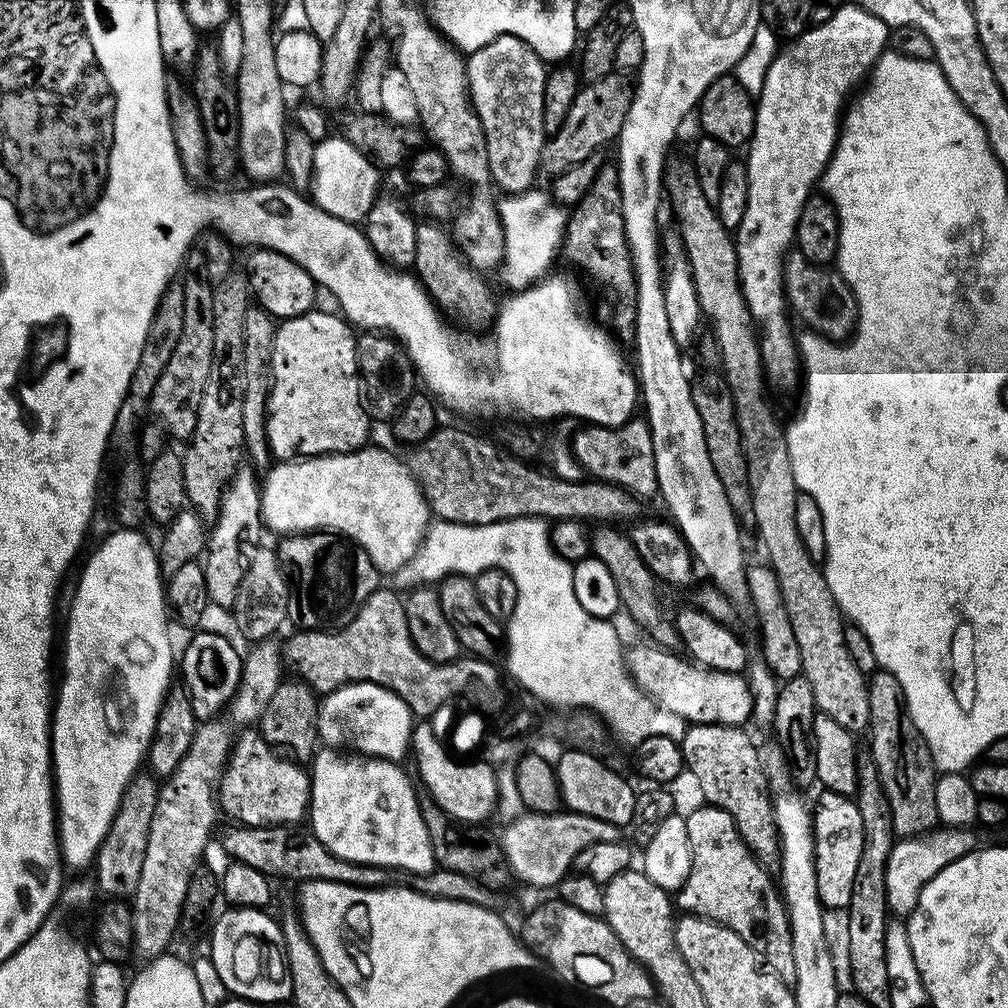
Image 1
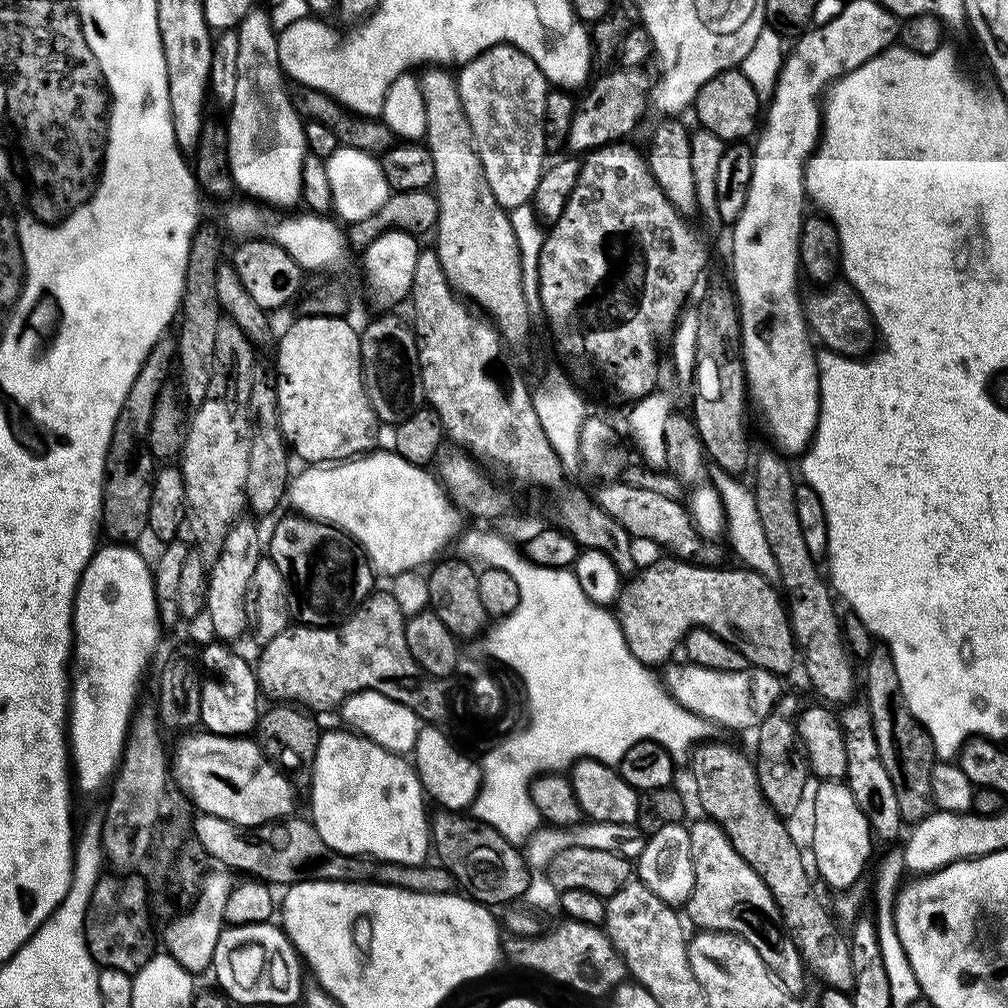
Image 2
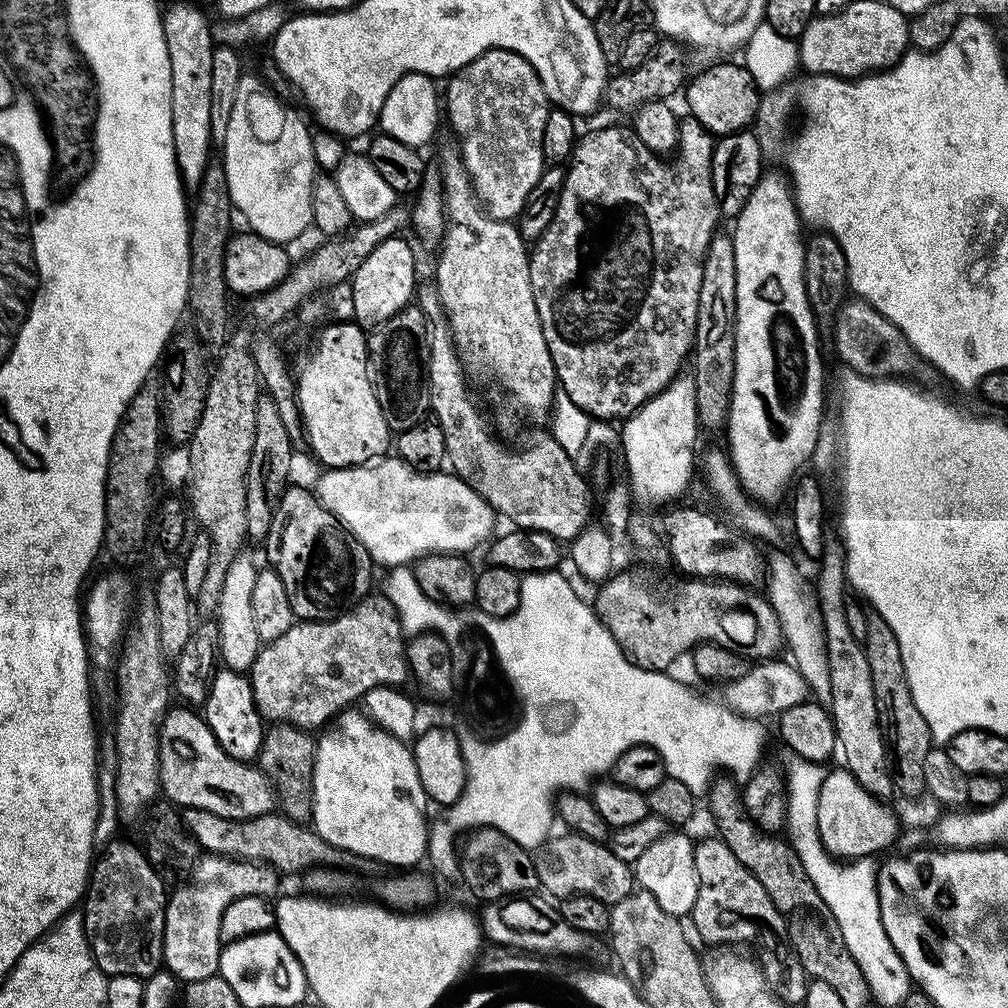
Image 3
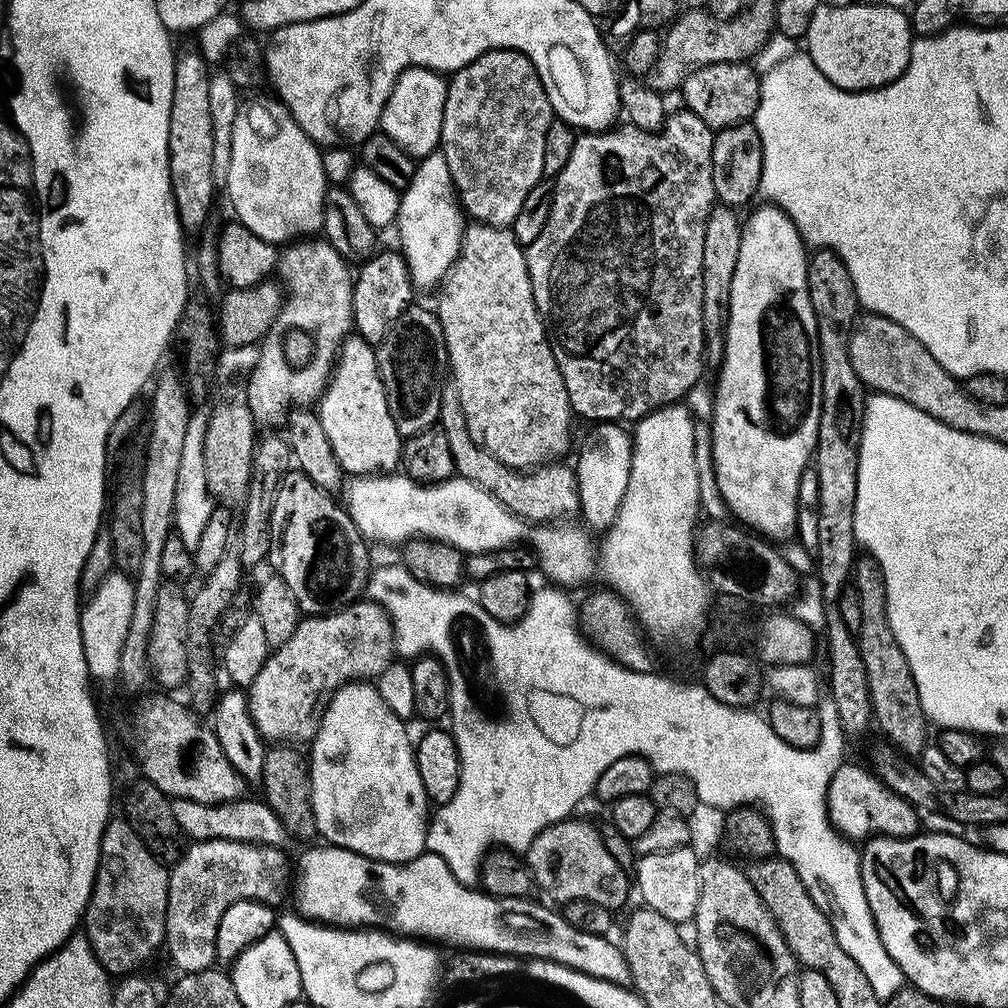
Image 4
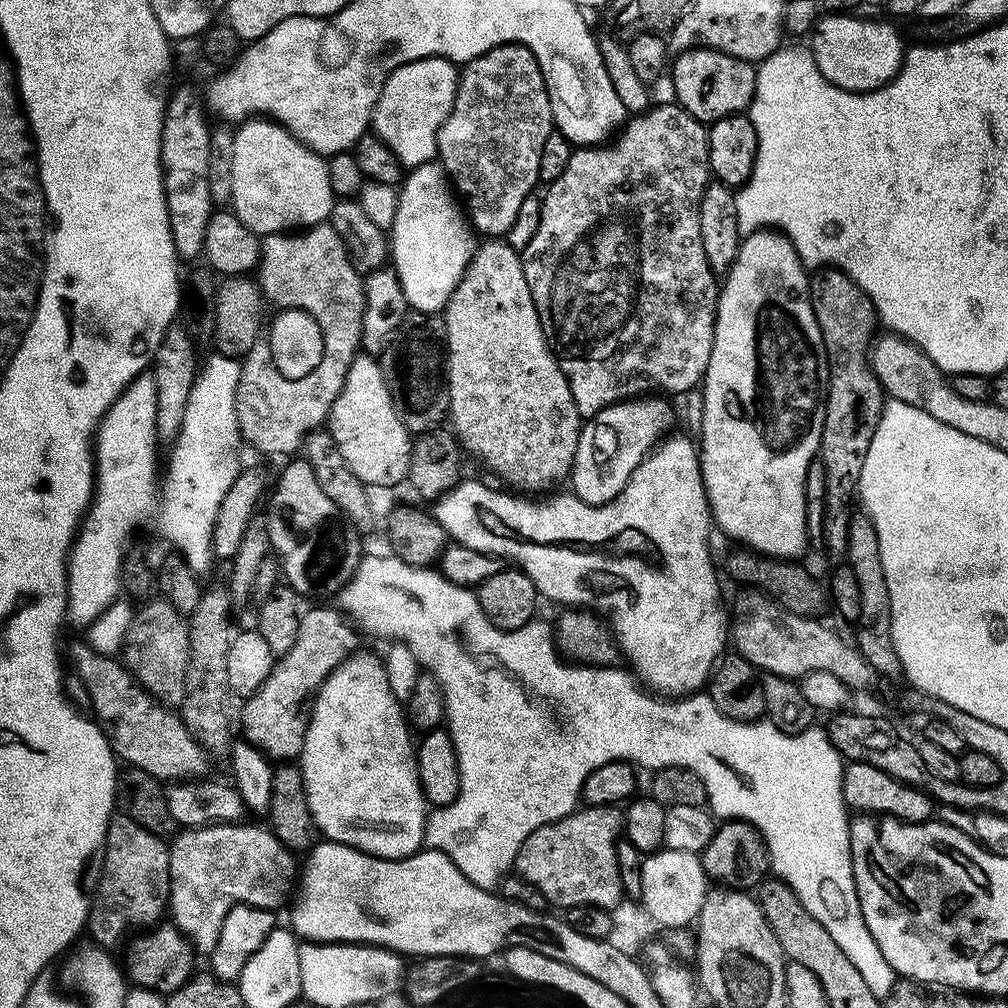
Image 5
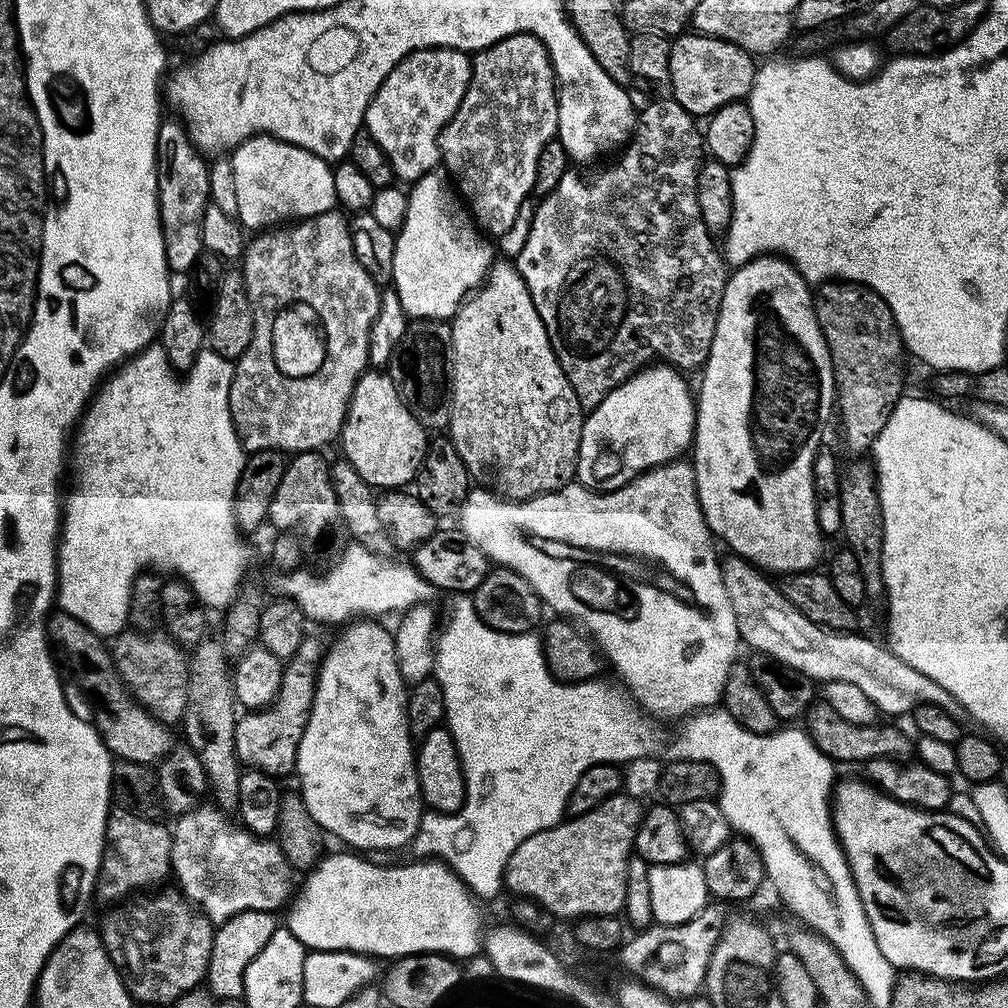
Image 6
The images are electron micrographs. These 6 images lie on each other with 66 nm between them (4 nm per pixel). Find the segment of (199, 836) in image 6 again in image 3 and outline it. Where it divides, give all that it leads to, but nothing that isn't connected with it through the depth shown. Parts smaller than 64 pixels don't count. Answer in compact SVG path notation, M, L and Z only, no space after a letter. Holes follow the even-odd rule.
M201 855L187 880L171 889L166 906L163 967L184 984L217 975L222 947L220 927L226 906L246 896L275 897L280 880L281 873L271 864L237 860L231 856Z

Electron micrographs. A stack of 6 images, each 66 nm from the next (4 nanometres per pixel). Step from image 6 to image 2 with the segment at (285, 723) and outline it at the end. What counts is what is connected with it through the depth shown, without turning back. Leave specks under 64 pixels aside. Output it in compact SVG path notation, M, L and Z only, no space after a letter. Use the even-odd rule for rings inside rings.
M373 591L363 605L349 615L343 624L331 628L311 628L308 624L297 623L278 638L270 638L268 644L259 649L260 661L255 661L254 671L259 691L264 691L272 702L291 702L304 710L313 713L328 712L339 709L346 698L359 692L381 692L414 710L421 721L436 720L448 708L448 692L444 689L443 679L427 676L414 662L410 654L410 646L406 646L406 630L404 611L392 596L391 591Z

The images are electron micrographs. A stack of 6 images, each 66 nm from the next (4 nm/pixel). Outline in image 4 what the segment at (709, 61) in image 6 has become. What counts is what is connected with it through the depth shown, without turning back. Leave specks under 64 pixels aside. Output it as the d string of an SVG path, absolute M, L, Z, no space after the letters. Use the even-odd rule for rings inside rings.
M718 62L695 68L684 79L682 85L683 107L689 112L698 114L698 118L702 118L702 122L706 122L706 126L710 126L713 130L751 121L758 110L761 77L761 73L755 72L752 66L748 62Z

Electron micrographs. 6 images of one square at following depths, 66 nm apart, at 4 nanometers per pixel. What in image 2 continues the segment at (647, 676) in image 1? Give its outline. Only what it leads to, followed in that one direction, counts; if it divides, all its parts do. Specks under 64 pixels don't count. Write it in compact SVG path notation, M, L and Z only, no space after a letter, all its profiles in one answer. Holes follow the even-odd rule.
M687 662L682 666L676 663L669 663L662 674L665 687L676 702L707 721L732 730L757 729L784 692L781 677L765 668L749 666L740 671L718 671Z

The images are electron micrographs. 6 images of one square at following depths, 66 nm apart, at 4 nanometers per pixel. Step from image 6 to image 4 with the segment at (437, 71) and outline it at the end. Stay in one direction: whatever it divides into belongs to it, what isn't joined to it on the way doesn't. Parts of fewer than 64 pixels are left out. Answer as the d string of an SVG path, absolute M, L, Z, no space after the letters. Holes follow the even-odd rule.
M410 67L396 79L390 98L380 115L380 128L398 147L413 158L437 151L442 134L442 114L446 110L448 80L432 68Z

